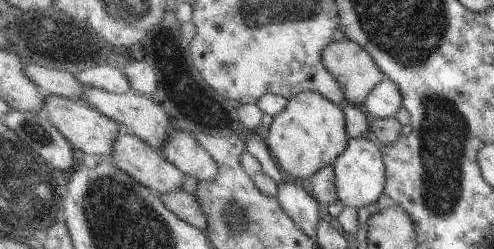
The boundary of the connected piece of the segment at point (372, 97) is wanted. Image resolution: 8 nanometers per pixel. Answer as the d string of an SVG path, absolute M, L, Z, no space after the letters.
M386 77L368 93L362 105L370 120L394 117L403 106L402 93L392 79Z

